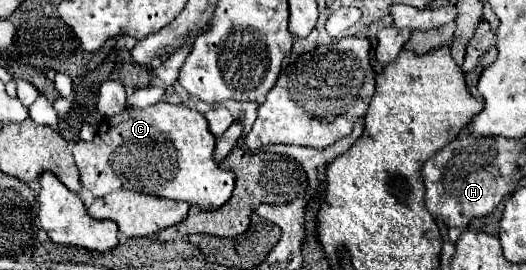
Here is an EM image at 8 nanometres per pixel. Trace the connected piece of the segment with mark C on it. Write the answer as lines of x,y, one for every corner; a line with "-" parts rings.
159,101
147,109
125,109
115,117
105,117
99,123
97,135
93,141
75,141
73,157
81,173
81,185
93,193
93,197
103,197
115,189
131,189
147,195
157,195
165,199
187,201
205,211
219,209
229,201
235,187
235,177
227,169
219,169
213,161
215,135
209,131
207,119
187,105
171,105

